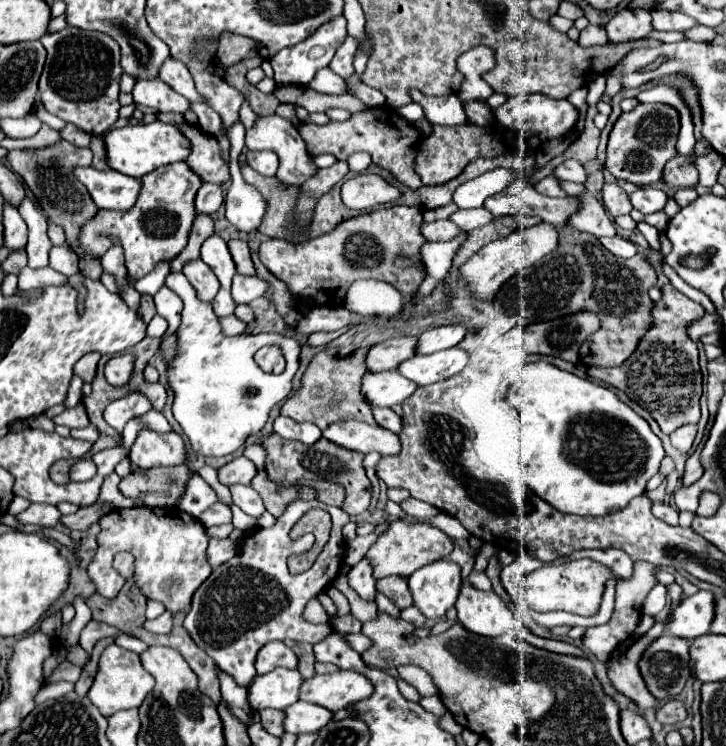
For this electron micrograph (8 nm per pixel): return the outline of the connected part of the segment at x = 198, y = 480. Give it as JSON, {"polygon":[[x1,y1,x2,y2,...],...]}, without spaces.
{"polygon":[[194,473,194,477,188,481,184,497,180,499,180,509,190,513,192,517,200,517,216,501,218,501,216,491,198,473]]}

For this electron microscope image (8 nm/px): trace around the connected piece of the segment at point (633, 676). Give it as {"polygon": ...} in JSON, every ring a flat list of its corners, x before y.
{"polygon":[[656,621,654,627,648,633,644,633,634,645,630,645,620,659,612,661,612,667,608,671,610,681,614,683,614,687,618,691,622,691,626,697,630,697,632,701,636,701,644,709,656,707,658,701,648,691,648,687,646,687,646,683,644,683,642,675,640,675,638,661,640,661,640,657,642,657,642,653,646,649,646,645,650,645,662,633,664,633,664,621]]}

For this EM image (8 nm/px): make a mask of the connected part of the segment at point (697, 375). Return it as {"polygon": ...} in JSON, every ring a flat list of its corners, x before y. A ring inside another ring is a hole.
{"polygon":[[670,283,662,287,662,297,652,307,652,327,640,339,636,351,620,367,590,367,588,375,604,381,620,391,624,391,634,403,644,407,660,425,660,429,670,435,682,425,700,421,700,397,702,397,702,373,698,367,698,347,688,337,686,327,698,321,706,311,702,305,690,301,686,295,676,291],[660,343,666,349,666,355,672,355,672,377,666,365,658,363,652,357,654,345]]}

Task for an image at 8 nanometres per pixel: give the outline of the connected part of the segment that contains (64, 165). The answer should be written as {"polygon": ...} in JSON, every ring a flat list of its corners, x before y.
{"polygon":[[60,141,54,147,44,147,34,153,10,151,8,161,10,161,12,171,16,171,26,181,30,191,36,195,36,199,40,201,48,219,52,223,64,227,66,241,72,247,72,251,80,251,80,241,78,241,80,229,84,227,86,221,90,221,96,215,98,207,94,205,88,191,80,183,72,181,72,169,76,165,88,165,92,161,92,151,90,149,76,149,68,141]]}

